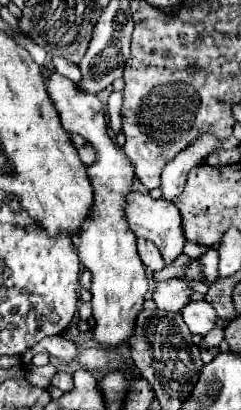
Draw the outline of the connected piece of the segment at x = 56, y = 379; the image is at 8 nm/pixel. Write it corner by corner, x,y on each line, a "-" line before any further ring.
57,372
53,378
51,378
51,384
61,388
63,392
69,392
73,388
73,376
69,372

